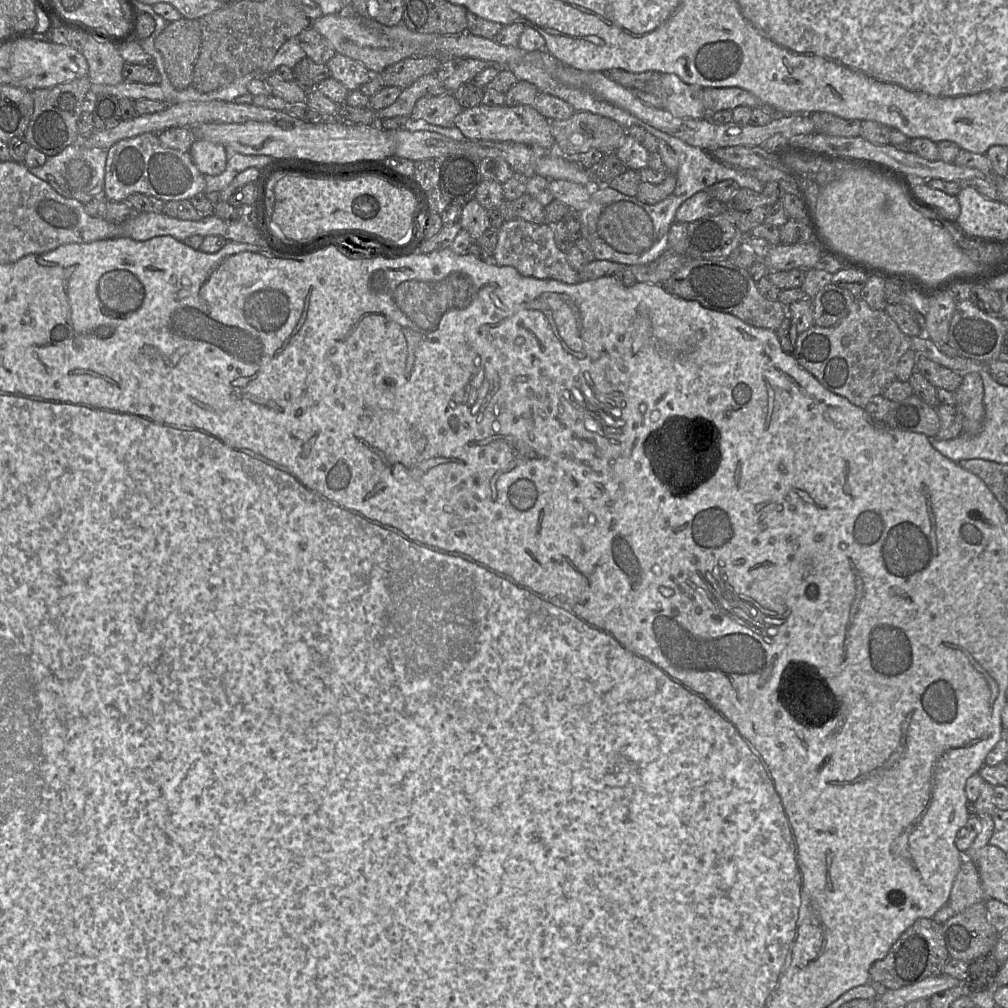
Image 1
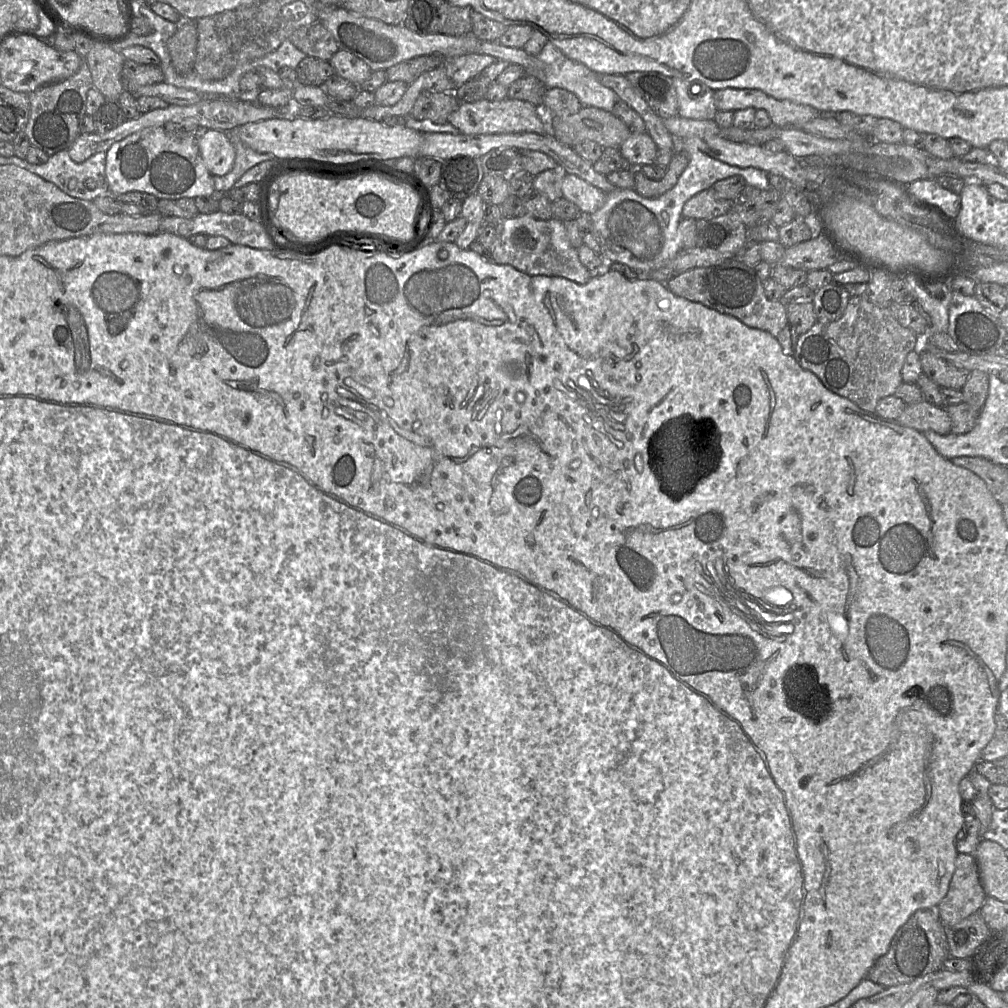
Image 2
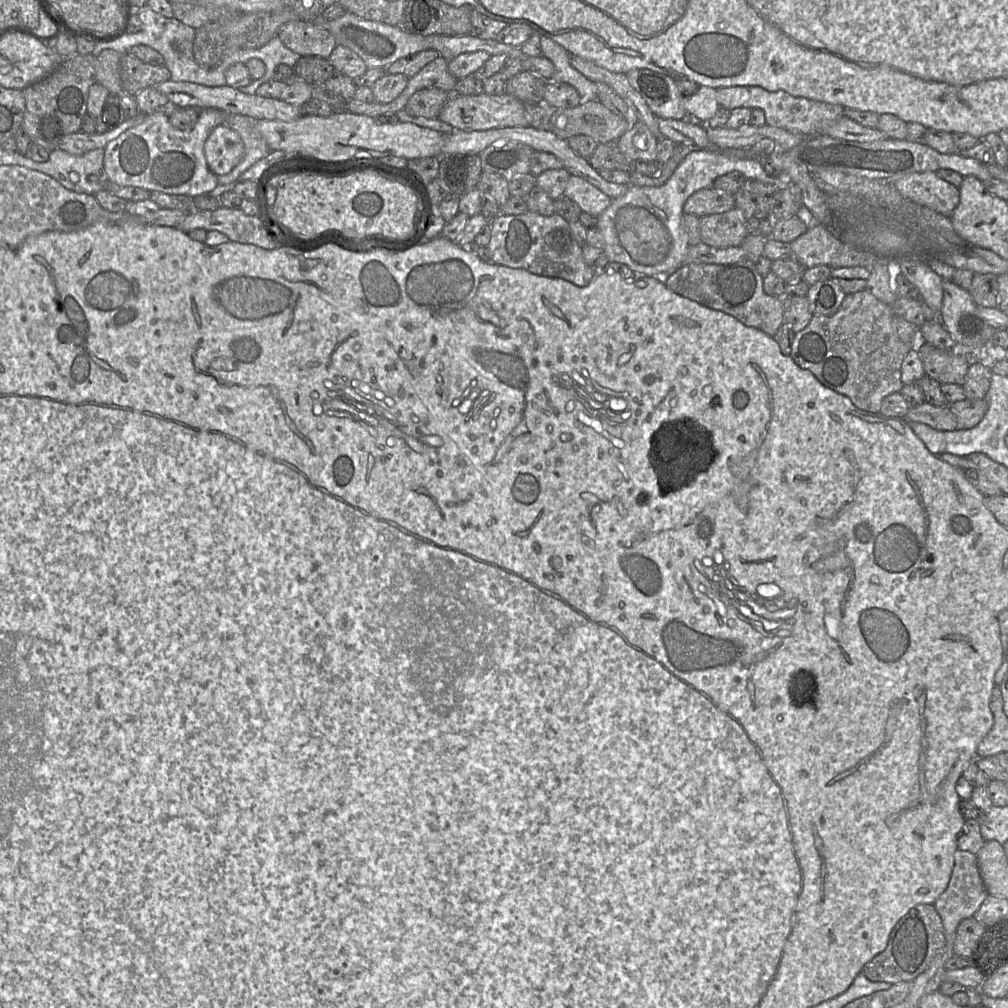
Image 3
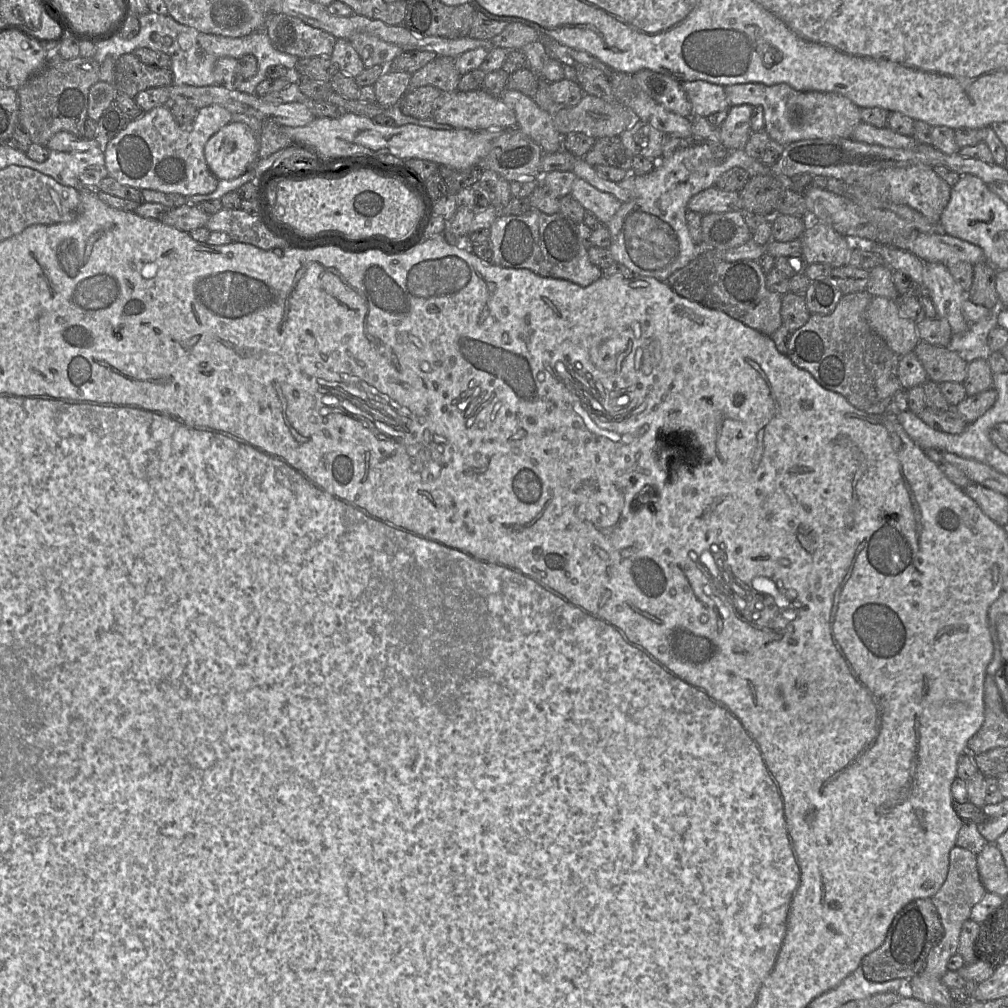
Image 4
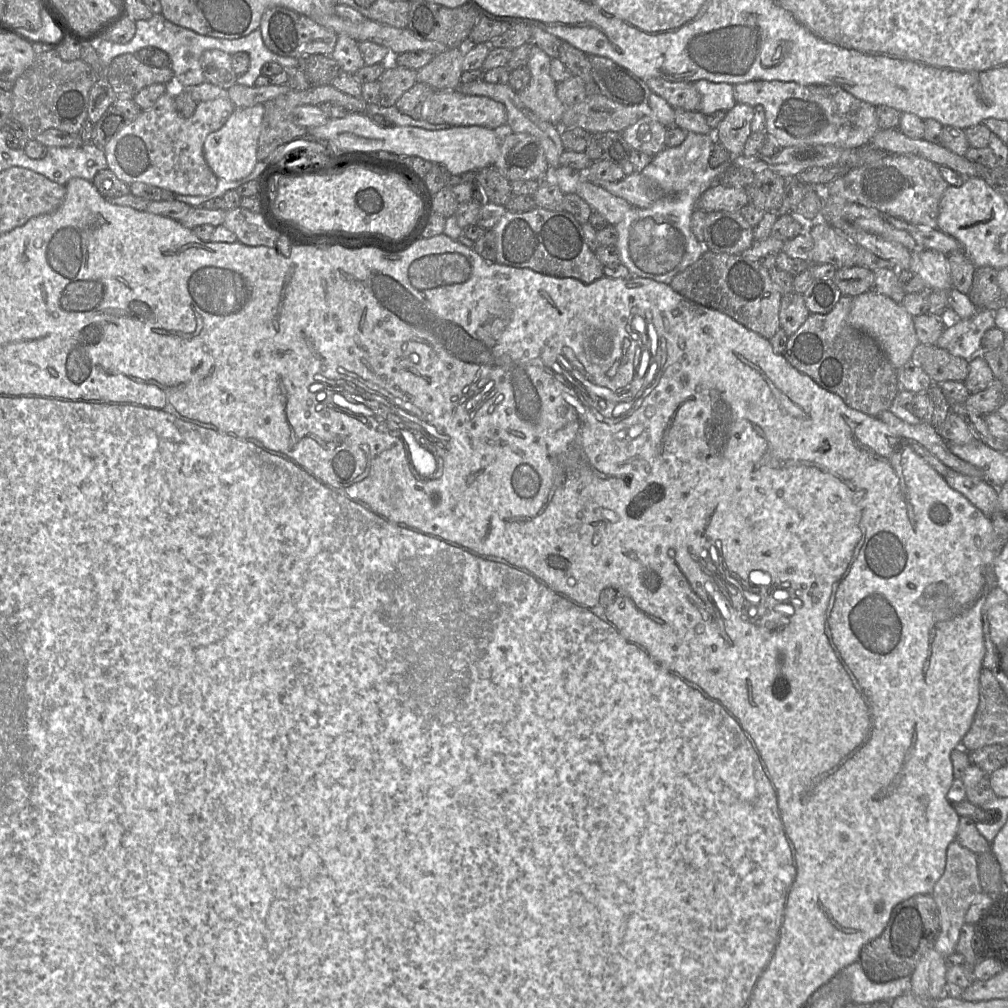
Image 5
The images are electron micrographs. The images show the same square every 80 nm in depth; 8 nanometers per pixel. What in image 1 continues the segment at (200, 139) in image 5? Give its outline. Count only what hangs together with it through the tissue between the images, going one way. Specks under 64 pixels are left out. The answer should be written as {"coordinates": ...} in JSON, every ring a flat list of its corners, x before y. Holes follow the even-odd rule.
{"coordinates":[[143,133,123,139,107,150,105,166,105,197,108,201,126,202,126,198,134,193,149,195,164,202,189,200,198,193,204,192,205,176,197,169,189,152,180,152,161,145,158,133]]}

